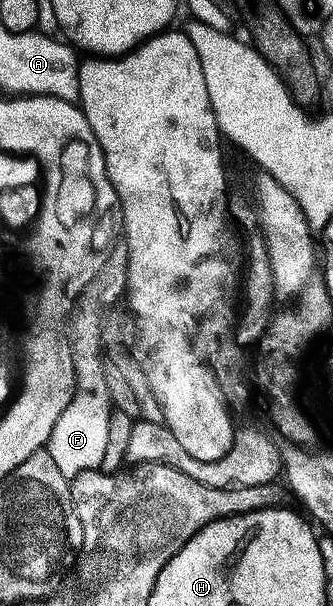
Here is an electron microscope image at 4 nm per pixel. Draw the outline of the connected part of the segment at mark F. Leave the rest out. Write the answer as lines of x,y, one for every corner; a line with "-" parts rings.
100,366
92,372
86,371
79,377
76,396
72,404
53,429
47,450
52,454
52,459
59,465
60,472
68,479
86,471
99,470
108,448
109,425
113,414
113,398
111,396
113,381
108,370

